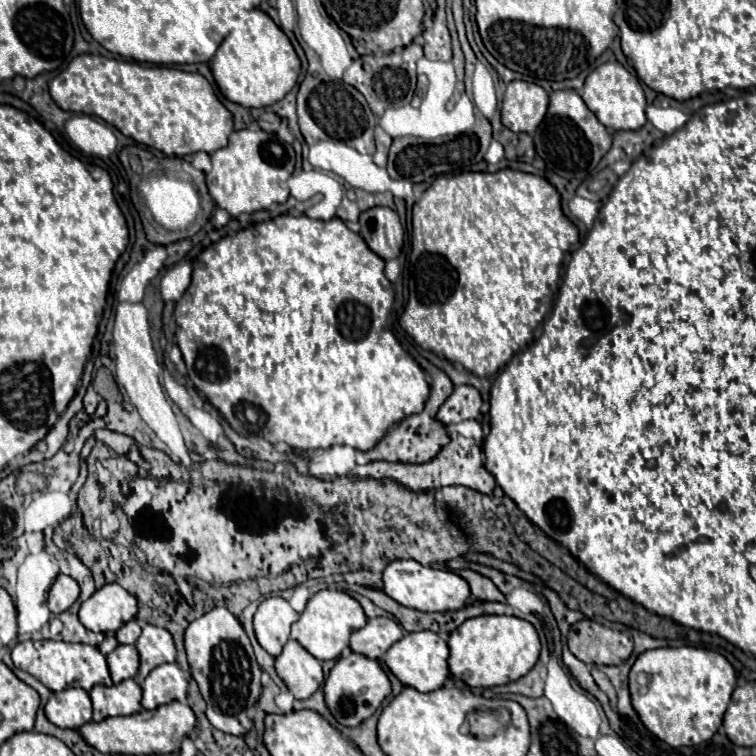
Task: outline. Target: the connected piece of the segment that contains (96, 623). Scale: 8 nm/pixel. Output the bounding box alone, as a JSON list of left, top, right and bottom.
[80,583,138,633]

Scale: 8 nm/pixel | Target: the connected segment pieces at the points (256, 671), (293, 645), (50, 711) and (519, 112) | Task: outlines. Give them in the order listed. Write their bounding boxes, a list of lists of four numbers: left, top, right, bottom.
[[184,607,262,737],[276,639,324,699],[46,689,92,729],[502,81,548,133]]

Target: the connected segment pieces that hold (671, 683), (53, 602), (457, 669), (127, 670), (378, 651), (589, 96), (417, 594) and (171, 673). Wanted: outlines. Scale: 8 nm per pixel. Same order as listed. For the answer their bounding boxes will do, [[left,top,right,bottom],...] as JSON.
[[628,645,736,747],[48,575,80,615],[448,615,540,687],[108,645,140,685],[350,617,404,659],[582,63,646,131],[384,559,470,613],[140,663,188,711]]

